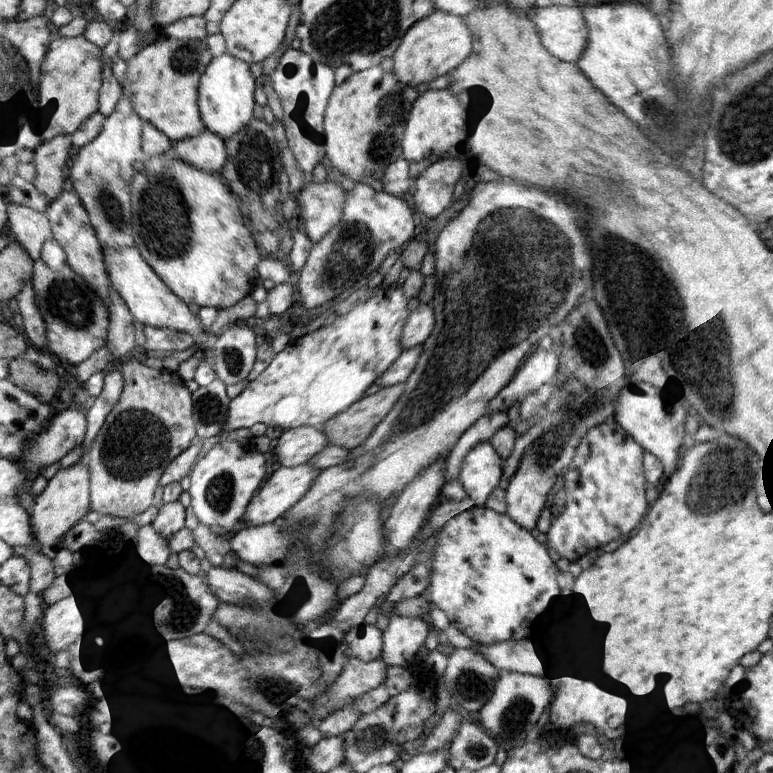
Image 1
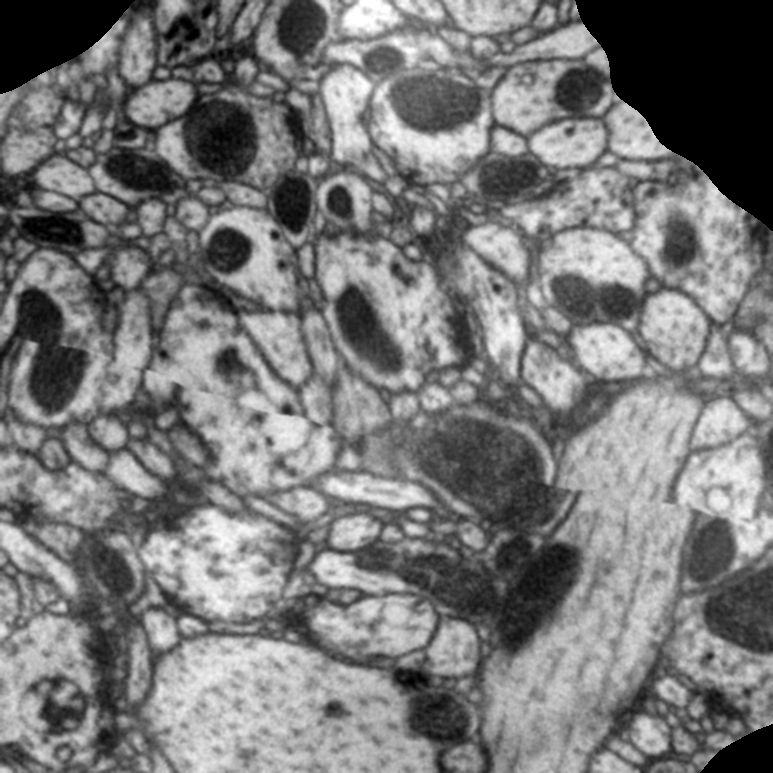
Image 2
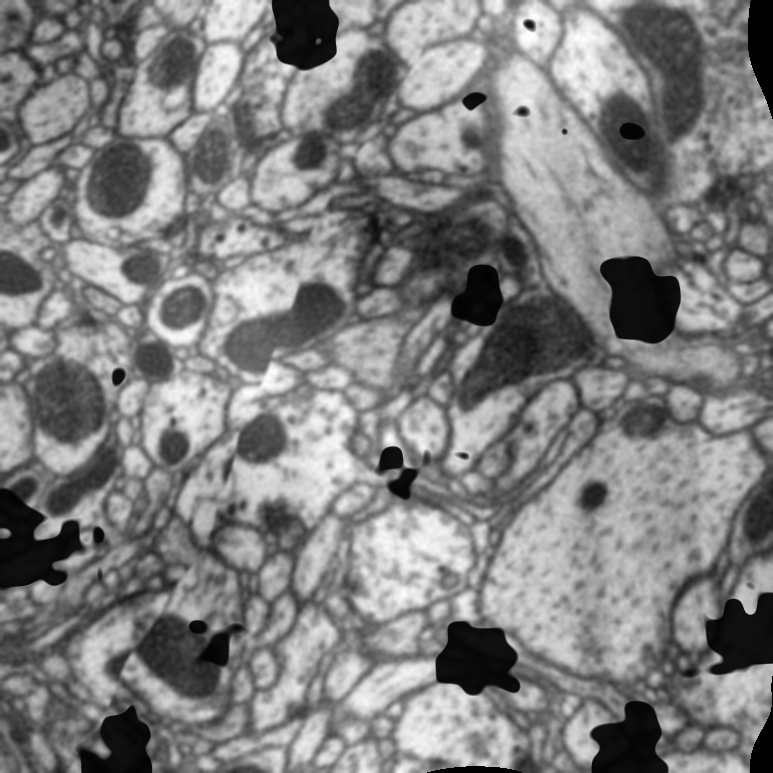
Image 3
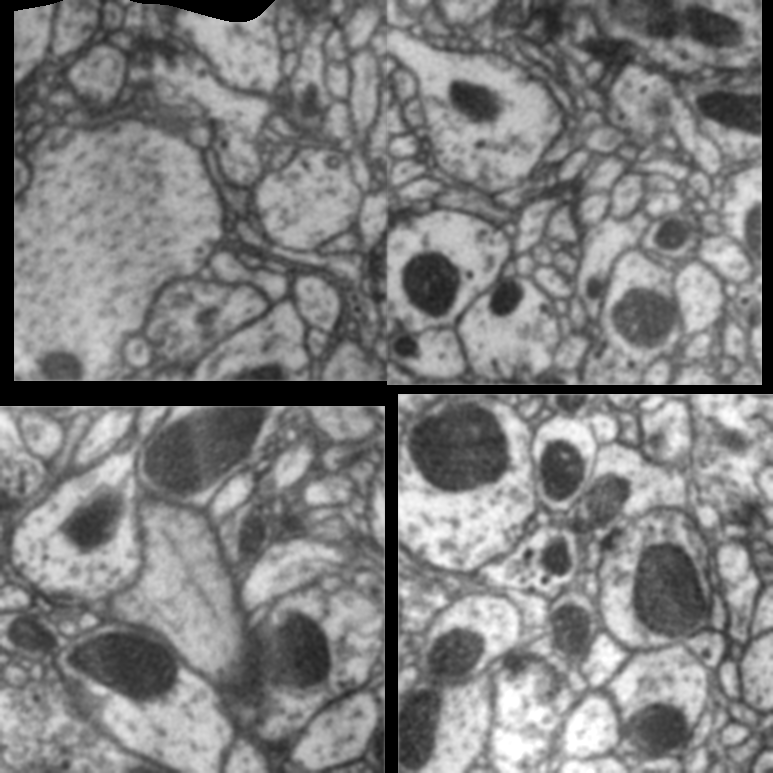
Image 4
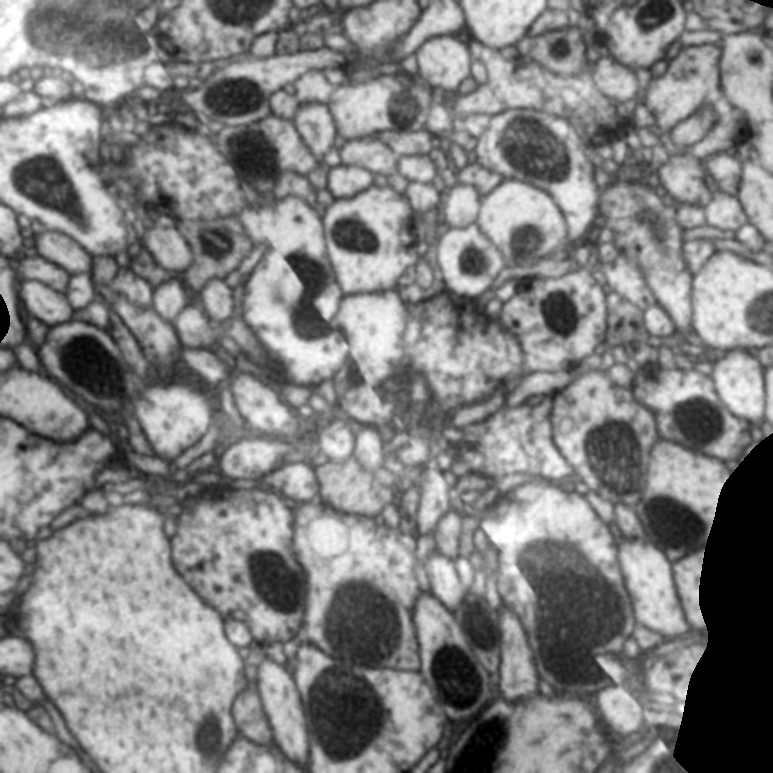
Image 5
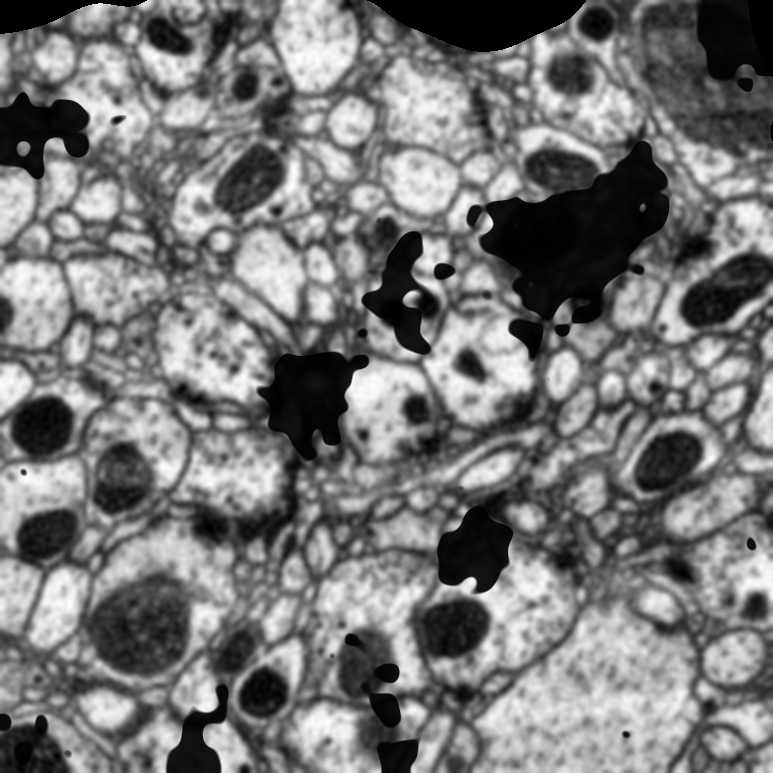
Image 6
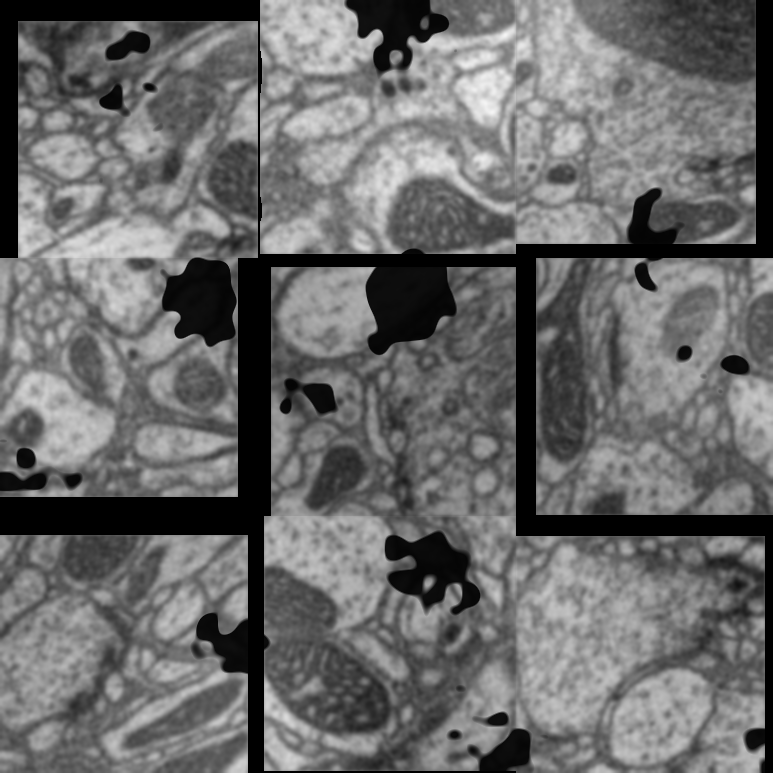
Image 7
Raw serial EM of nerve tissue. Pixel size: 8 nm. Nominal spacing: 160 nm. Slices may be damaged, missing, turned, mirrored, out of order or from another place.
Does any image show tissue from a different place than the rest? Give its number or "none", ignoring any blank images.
7

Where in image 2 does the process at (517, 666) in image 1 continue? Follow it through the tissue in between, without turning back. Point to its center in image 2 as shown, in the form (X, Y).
(161, 629)

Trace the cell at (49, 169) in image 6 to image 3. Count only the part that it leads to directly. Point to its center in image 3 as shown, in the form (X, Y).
(39, 159)

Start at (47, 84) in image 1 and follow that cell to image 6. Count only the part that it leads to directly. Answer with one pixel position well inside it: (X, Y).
(11, 203)

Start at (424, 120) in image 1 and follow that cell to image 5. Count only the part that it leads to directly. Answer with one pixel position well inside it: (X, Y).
(646, 574)

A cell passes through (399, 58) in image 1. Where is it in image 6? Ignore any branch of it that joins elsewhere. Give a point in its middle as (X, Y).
(9, 589)

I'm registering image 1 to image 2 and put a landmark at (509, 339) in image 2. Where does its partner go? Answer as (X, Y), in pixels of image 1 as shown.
(412, 214)

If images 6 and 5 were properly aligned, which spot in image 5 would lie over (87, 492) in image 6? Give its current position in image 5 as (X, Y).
(650, 483)

